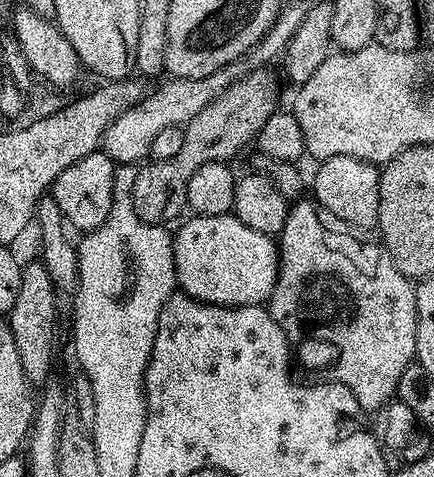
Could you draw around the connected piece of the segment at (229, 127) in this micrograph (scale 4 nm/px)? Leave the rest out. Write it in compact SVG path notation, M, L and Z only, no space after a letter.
M268 67L246 71L240 80L236 80L231 86L227 86L223 90L223 94L219 94L207 106L203 106L203 110L199 110L199 114L195 114L195 118L191 118L188 124L184 125L185 141L179 150L179 154L175 154L175 158L153 160L137 168L137 177L133 187L133 206L135 214L140 220L148 224L168 225L170 223L168 220L173 220L181 211L186 211L187 182L191 178L191 174L195 174L195 170L199 170L199 166L203 166L207 162L232 161L232 156L248 140L250 143L256 137L257 131L263 126L263 122L267 122L267 118L271 118L271 114L278 111L279 108L279 104L277 104L277 80L269 71Z

